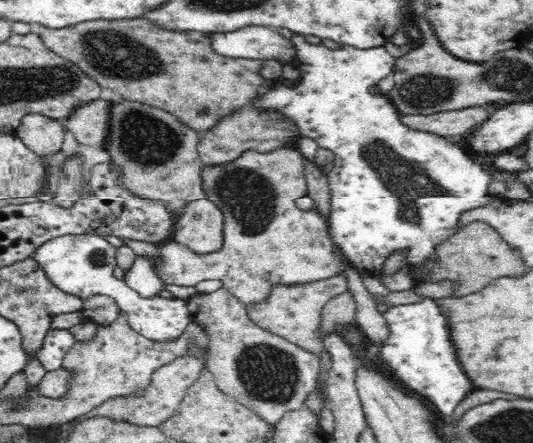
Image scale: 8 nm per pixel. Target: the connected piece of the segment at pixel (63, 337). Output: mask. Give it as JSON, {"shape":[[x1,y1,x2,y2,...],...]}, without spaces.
{"shape":[[49,328,43,340,43,346,35,352,35,357,41,361,46,371,60,369,64,356,75,342,70,328,63,328,63,330]]}

